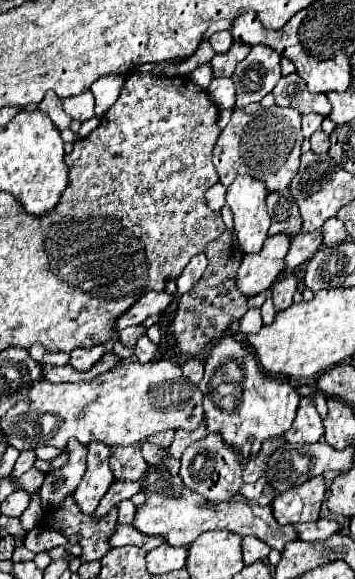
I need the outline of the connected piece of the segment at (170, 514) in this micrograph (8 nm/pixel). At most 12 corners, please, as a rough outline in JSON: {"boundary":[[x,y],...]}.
{"boundary":[[146,471],[132,525],[172,547],[226,529],[278,551],[298,539],[270,505],[210,503],[180,475]]}

